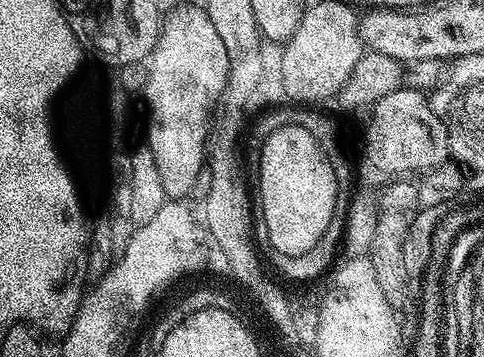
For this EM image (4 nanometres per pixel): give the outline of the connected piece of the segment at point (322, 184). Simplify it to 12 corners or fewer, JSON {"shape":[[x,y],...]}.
{"shape":[[318,138],[262,142],[267,237],[299,259],[332,228],[337,179]]}

